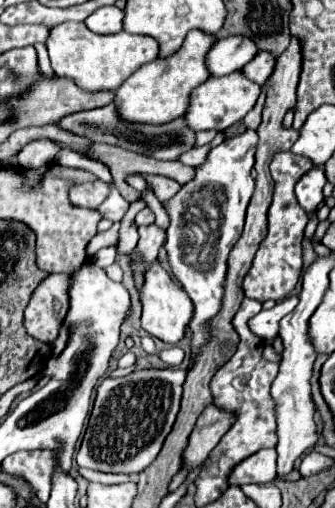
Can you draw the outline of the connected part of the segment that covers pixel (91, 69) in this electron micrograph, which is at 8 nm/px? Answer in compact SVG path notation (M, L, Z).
M63 23L55 27L45 41L51 67L55 75L71 79L83 91L115 91L133 71L153 61L159 55L159 43L153 37L131 35L119 31L115 35L97 35L87 29L85 23Z

